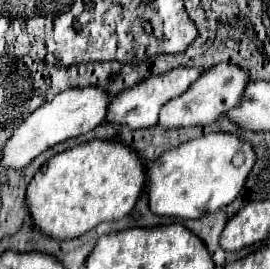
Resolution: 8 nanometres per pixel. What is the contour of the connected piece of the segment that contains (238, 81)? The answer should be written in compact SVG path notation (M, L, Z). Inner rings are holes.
M216 64L210 70L204 72L204 76L184 92L184 96L178 96L176 100L164 104L164 110L160 110L160 126L162 128L176 128L176 126L208 126L216 122L218 118L226 116L232 108L240 106L244 88L248 86L248 70L236 66L236 64Z

